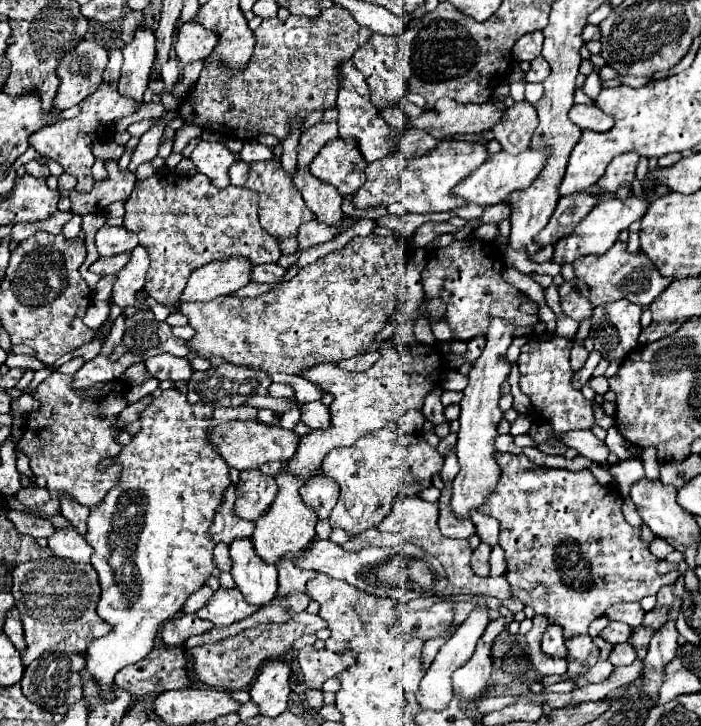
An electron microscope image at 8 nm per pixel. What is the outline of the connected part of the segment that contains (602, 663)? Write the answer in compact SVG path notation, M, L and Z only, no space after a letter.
M598 660L584 676L576 676L574 682L576 682L576 686L586 686L586 684L592 684L592 682L602 682L602 680L606 680L610 676L612 670L614 668L612 668L612 664L608 664L608 660Z

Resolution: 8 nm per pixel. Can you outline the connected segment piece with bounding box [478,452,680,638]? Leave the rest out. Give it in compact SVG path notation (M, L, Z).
M496 452L496 462L500 466L500 480L496 484L496 490L490 492L490 496L486 498L486 502L482 506L478 506L478 512L482 514L488 514L492 518L496 518L500 522L500 546L504 548L504 558L506 558L506 574L504 578L508 580L510 584L510 590L512 590L512 596L516 596L524 606L530 606L536 614L544 614L548 616L548 622L550 624L558 624L562 626L564 630L564 636L576 636L580 632L588 632L588 626L592 620L600 618L604 614L604 610L612 604L618 604L618 602L640 602L644 596L648 594L658 594L658 590L662 586L668 586L672 582L678 580L678 572L670 572L666 576L660 576L656 572L656 564L658 564L658 558L650 554L648 550L648 544L640 540L640 528L634 528L630 526L626 520L624 520L624 514L620 510L622 506L622 496L620 492L614 488L614 486L602 486L598 484L598 480L592 476L590 470L578 470L578 472L572 472L572 470L552 470L552 468L540 468L536 464L532 464L524 454L502 454L502 452Z

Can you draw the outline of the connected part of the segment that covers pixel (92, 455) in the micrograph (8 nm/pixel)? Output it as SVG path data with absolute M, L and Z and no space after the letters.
M52 372L50 378L46 378L36 390L34 390L34 398L42 402L42 410L40 412L32 412L26 418L26 430L24 436L20 440L20 450L30 458L30 468L36 476L44 476L46 478L46 488L52 494L50 502L44 504L42 508L34 508L32 514L36 516L52 516L56 512L60 512L60 502L58 498L68 494L72 496L78 504L82 506L92 506L92 504L100 504L100 500L108 494L108 490L116 484L118 474L120 474L120 464L114 464L110 468L106 468L104 472L100 472L96 468L96 462L104 460L104 458L114 458L120 452L120 444L114 442L114 436L122 430L122 428L112 428L112 424L118 420L118 412L122 412L122 408L126 406L126 400L122 398L126 384L122 380L112 380L112 382L104 382L104 384L96 384L96 388L86 388L84 392L76 392L72 386L72 376L68 374L60 374L60 372Z

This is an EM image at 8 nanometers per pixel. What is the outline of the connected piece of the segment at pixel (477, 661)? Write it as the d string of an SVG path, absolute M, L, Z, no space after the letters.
M512 614L502 616L498 620L492 620L488 624L488 628L484 630L482 638L476 644L476 652L474 656L452 674L452 684L454 684L454 692L460 694L462 700L474 700L480 696L480 692L484 690L490 672L492 672L492 644L496 640L496 636L502 634L502 630L514 620Z

